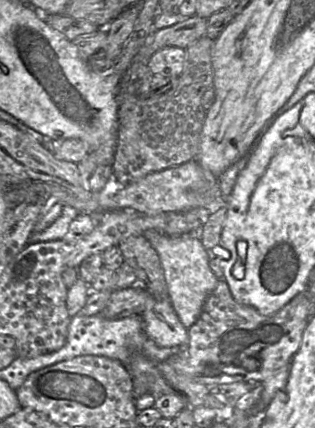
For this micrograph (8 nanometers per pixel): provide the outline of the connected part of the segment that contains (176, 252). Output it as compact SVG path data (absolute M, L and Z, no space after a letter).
M148 230L143 236L157 251L167 284L172 306L187 329L199 318L205 300L217 286L217 277L209 266L208 254L201 240L192 234L167 236L157 230Z

